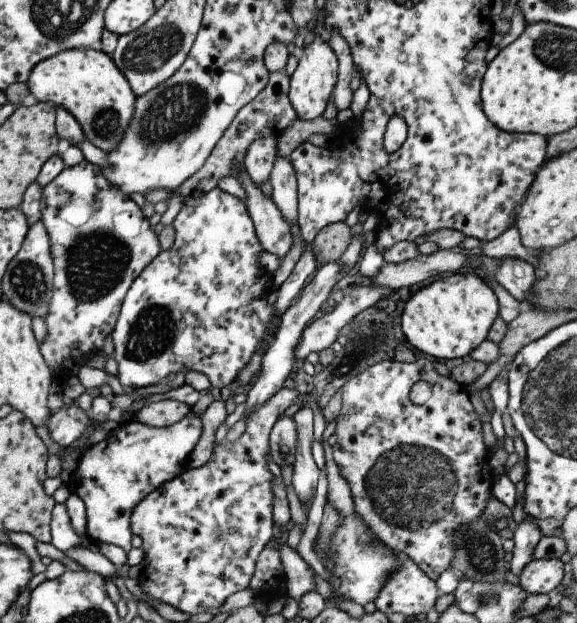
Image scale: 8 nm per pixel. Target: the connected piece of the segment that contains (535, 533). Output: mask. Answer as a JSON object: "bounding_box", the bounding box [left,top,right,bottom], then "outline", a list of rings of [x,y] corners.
{"bounding_box":[507,517,541,576],"outline":[[[527,517],[519,525],[511,525],[513,536],[513,549],[511,550],[509,556],[507,557],[509,562],[509,570],[514,574],[514,576],[519,576],[522,569],[533,559],[532,551],[536,546],[536,543],[540,540],[541,534],[539,533],[539,528],[535,523],[531,523]]]}

